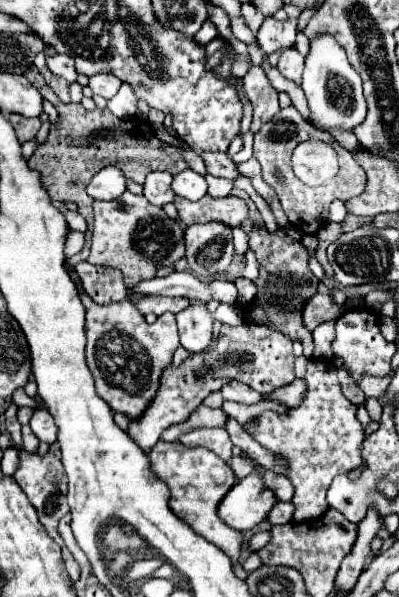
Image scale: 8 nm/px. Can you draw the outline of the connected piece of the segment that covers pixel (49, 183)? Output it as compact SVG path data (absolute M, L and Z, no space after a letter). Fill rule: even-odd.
M29 66L25 70L25 78L29 78L47 100L51 100L59 112L59 124L51 126L49 138L43 146L39 146L31 160L29 160L29 168L37 170L41 176L41 184L47 190L51 200L71 200L77 204L77 210L83 214L83 218L89 224L89 230L85 232L85 246L77 256L67 258L67 264L71 268L75 268L77 262L87 260L89 256L89 248L91 248L91 228L93 228L93 210L91 210L91 202L87 192L85 192L85 184L105 166L117 166L127 178L133 178L135 182L143 184L145 176L149 172L155 170L165 170L169 174L177 174L189 168L187 162L169 162L169 158L161 152L161 142L153 136L151 128L147 122L141 120L119 120L117 116L113 116L109 110L85 110L81 104L61 104L59 100L55 100L55 94L49 90L49 86L45 84L43 76L37 72L35 66ZM73 178L79 178L79 184L73 184Z

